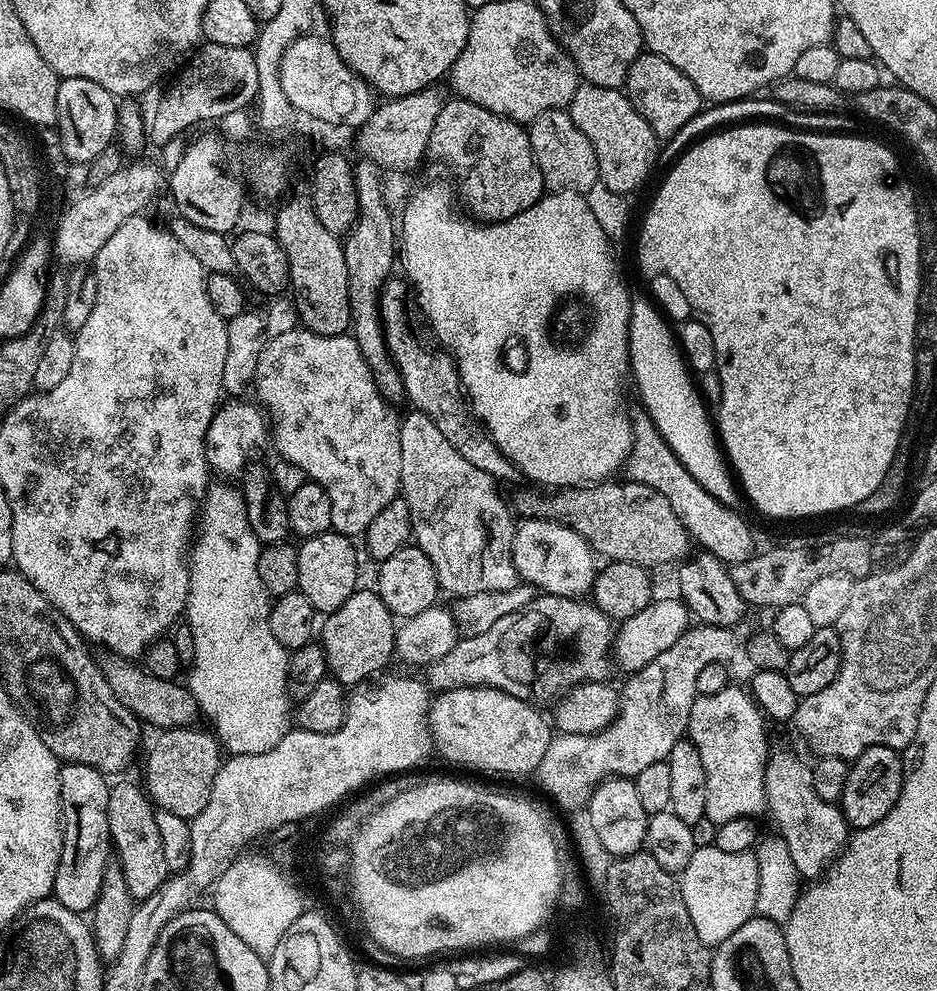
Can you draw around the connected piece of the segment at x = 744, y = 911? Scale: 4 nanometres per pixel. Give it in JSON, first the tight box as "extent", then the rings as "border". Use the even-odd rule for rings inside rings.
{"extent":[680,846,758,948],"border":[[[713,846],[696,848],[690,862],[680,874],[683,902],[690,922],[703,944],[714,948],[739,926],[755,915],[758,890],[758,866],[755,853],[727,853]]]}

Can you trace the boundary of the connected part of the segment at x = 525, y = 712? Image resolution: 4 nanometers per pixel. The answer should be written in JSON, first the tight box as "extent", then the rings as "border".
{"extent":[428,688,554,776],"border":[[[455,688],[439,693],[428,709],[428,726],[432,729],[435,751],[441,752],[450,763],[473,768],[476,772],[497,772],[500,776],[528,776],[532,772],[533,775],[554,735],[545,713],[543,716],[536,708],[539,707],[497,688]]]}

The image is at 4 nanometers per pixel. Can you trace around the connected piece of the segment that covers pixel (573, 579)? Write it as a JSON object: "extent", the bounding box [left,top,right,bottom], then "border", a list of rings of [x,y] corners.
{"extent":[512,519,598,597],"border":[[[521,519],[514,534],[512,557],[517,577],[549,596],[587,597],[598,571],[597,557],[582,534],[556,520]]]}

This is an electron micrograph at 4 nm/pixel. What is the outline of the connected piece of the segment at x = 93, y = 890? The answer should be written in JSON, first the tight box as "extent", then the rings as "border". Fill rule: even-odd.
{"extent":[52,763,113,914],"border":[[[65,763],[60,769],[60,814],[64,829],[62,854],[54,874],[52,896],[66,910],[81,914],[91,913],[102,890],[102,874],[110,863],[113,851],[108,825],[108,789],[110,780],[94,766]]]}

